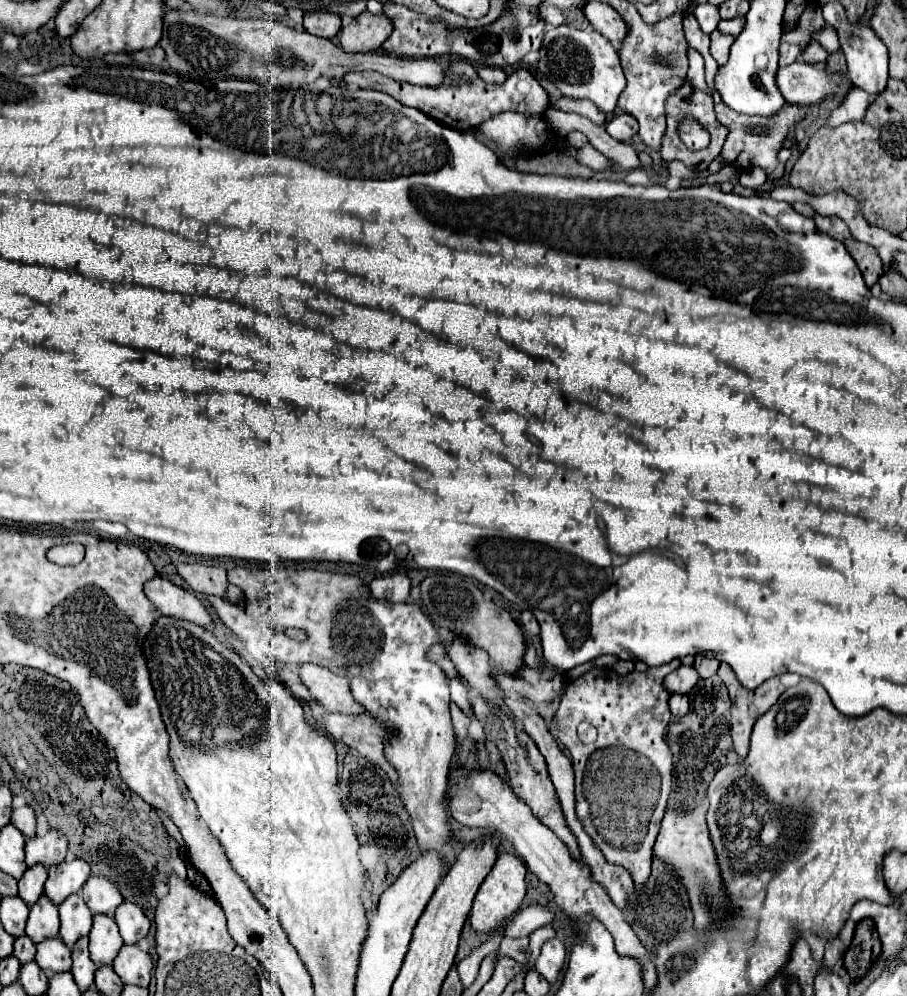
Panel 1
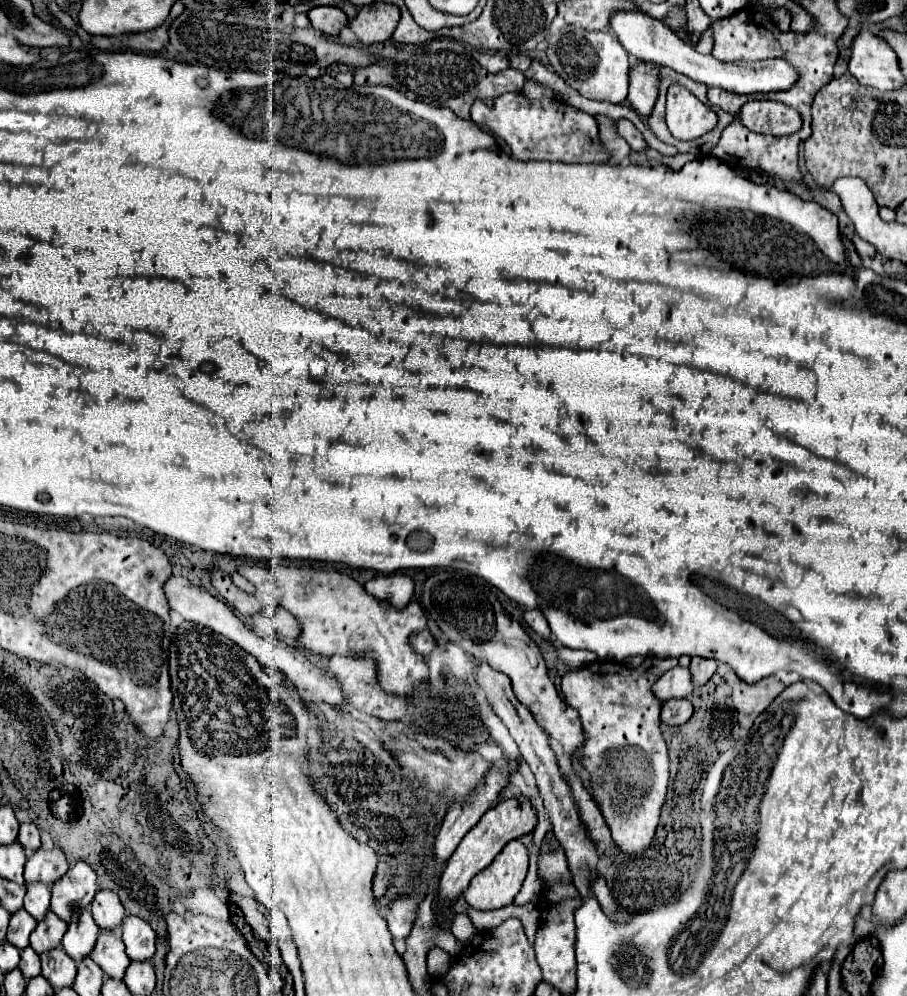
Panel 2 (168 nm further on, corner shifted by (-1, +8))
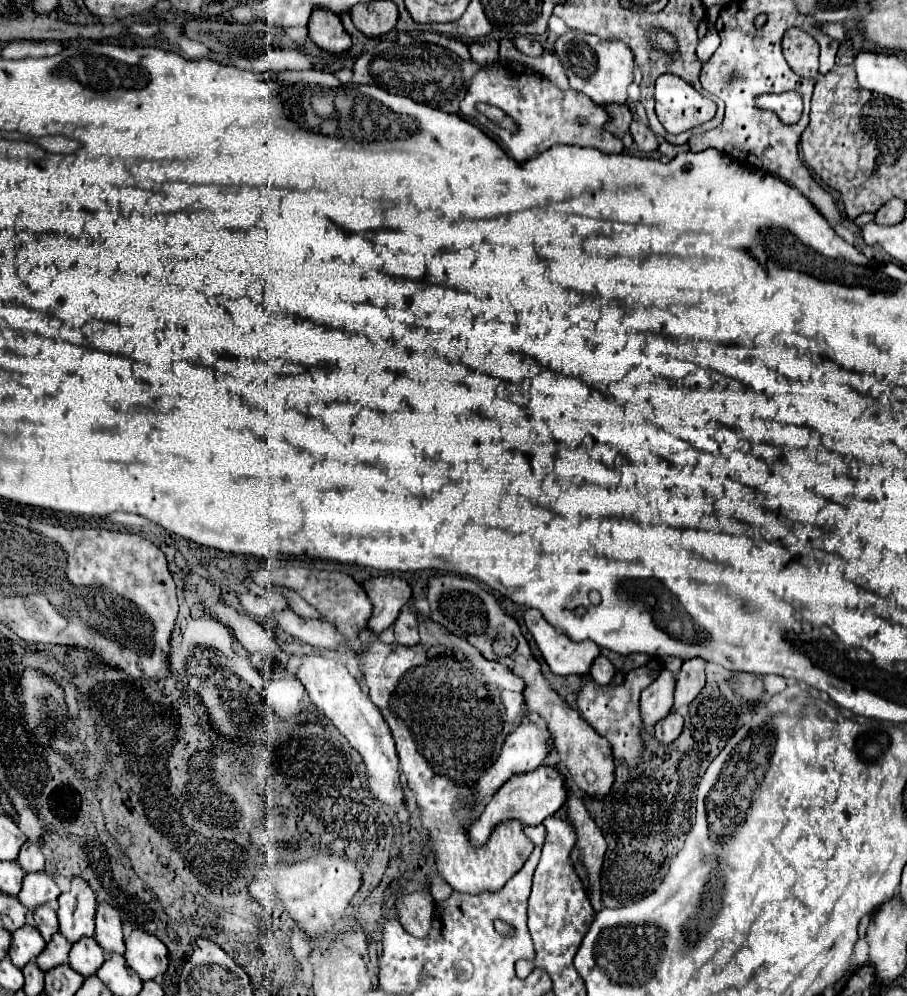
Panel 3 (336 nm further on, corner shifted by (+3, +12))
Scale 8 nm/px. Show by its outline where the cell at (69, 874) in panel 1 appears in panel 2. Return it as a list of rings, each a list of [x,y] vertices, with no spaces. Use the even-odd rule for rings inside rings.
[[[84,860],[76,862],[74,866],[68,868],[66,876],[62,876],[62,880],[58,880],[58,884],[52,886],[50,908],[64,922],[68,922],[72,910],[80,906],[88,906],[96,890],[98,890],[96,872],[88,868]]]

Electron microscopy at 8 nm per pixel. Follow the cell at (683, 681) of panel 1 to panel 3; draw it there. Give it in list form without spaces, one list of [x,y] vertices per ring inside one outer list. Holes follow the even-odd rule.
[[[662,670],[660,676],[646,688],[640,696],[640,716],[646,732],[654,730],[658,720],[664,720],[674,704],[674,676],[668,670]]]

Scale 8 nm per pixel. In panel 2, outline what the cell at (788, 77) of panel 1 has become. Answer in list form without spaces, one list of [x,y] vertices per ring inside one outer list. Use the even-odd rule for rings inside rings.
[[[620,10],[610,16],[608,28],[616,34],[618,42],[638,60],[644,62],[654,62],[660,66],[668,66],[692,80],[698,80],[708,86],[718,86],[722,90],[730,90],[736,94],[768,94],[768,92],[782,92],[798,82],[798,70],[788,64],[784,58],[768,58],[768,60],[758,60],[758,62],[720,62],[710,54],[698,54],[690,42],[680,40],[670,28],[642,12],[632,12],[632,10]]]

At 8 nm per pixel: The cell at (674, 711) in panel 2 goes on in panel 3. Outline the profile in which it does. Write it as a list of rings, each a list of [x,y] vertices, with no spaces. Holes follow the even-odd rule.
[[[670,712],[664,720],[660,720],[660,722],[656,724],[656,732],[654,732],[654,736],[656,736],[656,740],[658,740],[660,744],[672,744],[672,742],[680,736],[682,726],[684,726],[684,718],[682,718],[682,714],[678,714],[678,712]]]

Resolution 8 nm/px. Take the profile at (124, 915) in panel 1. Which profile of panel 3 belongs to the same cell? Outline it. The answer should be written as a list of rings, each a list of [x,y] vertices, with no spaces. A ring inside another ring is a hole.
[[[134,930],[126,938],[126,964],[140,976],[140,980],[156,980],[168,970],[168,948],[142,930]]]

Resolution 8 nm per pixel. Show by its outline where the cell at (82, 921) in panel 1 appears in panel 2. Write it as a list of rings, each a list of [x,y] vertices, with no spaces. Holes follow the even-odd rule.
[[[86,908],[86,912],[78,912],[78,916],[74,916],[74,924],[68,924],[66,936],[62,938],[62,948],[78,962],[94,948],[98,930],[98,924],[94,924],[94,918]]]

